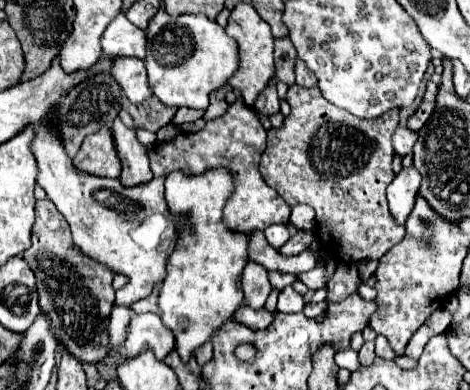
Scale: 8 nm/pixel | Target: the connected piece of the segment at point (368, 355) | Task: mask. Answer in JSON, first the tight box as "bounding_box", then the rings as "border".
{"bounding_box":[358,342,376,366],"border":[[[364,342],[364,344],[362,344],[362,348],[358,350],[358,358],[360,358],[362,366],[372,364],[374,356],[376,356],[376,354],[374,354],[374,342]]]}

